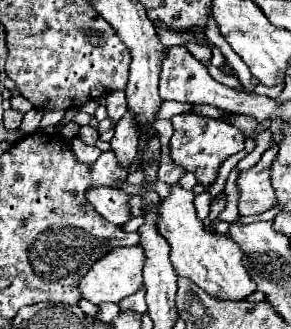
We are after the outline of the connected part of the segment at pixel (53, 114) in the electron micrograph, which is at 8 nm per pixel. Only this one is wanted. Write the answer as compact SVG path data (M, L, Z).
M66 110L44 112L37 132L41 132L44 128L46 128L49 125L56 125L59 121L62 120L62 118L65 115L65 112Z

